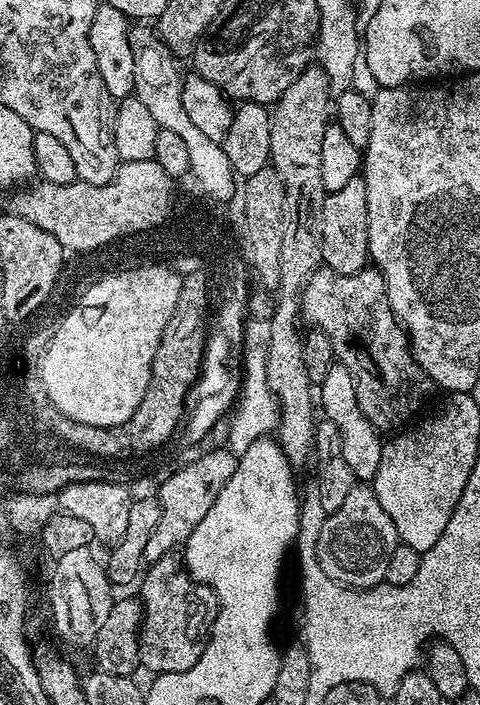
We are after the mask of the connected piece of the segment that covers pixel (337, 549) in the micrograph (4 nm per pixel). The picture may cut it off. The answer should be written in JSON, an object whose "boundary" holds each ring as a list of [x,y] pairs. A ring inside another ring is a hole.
{"boundary":[[[357,486],[346,494],[338,510],[323,517],[324,525],[314,540],[318,550],[318,562],[325,574],[339,584],[350,588],[375,588],[385,583],[386,566],[390,566],[390,554],[394,554],[398,537],[390,514],[382,510],[382,502],[372,493],[371,487]]]}

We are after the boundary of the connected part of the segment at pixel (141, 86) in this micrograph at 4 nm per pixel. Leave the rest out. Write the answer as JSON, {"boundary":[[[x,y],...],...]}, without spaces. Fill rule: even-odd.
{"boundary":[[[140,22],[128,29],[130,50],[134,54],[134,84],[133,95],[138,97],[142,106],[153,115],[157,127],[168,129],[181,136],[188,147],[190,170],[179,179],[183,190],[200,198],[214,202],[228,202],[235,192],[238,192],[238,180],[230,160],[226,156],[223,145],[199,132],[187,115],[182,105],[183,71],[180,72],[178,58],[165,43],[160,40],[159,33],[147,23]]]}

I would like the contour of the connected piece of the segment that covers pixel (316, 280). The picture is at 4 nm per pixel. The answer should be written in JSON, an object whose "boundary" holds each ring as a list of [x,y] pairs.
{"boundary":[[[369,266],[354,274],[316,271],[300,293],[300,310],[303,319],[307,323],[309,320],[313,329],[324,332],[326,338],[330,338],[330,346],[334,346],[338,363],[346,366],[346,370],[350,370],[350,378],[354,378],[354,390],[358,394],[358,406],[362,406],[362,414],[370,418],[376,429],[399,429],[417,415],[415,412],[419,410],[420,403],[428,396],[430,381],[414,358],[408,334],[390,306],[384,279],[375,266]]]}

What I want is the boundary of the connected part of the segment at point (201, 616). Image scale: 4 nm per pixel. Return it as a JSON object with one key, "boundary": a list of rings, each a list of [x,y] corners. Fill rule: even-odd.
{"boundary":[[[179,551],[167,552],[158,562],[147,565],[139,588],[138,599],[144,606],[144,618],[140,622],[141,665],[148,667],[152,674],[190,670],[202,658],[208,637],[212,635],[212,623],[220,611],[214,590],[189,574]]]}

